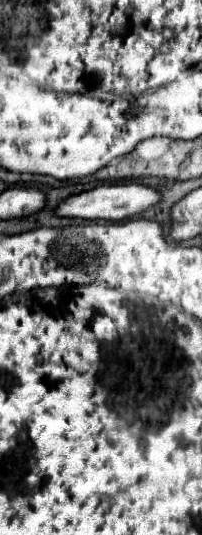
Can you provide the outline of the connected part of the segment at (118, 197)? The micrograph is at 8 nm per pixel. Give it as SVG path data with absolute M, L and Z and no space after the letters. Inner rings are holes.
M133 183L133 185L101 185L95 187L91 191L85 191L81 195L73 195L69 199L65 199L59 207L57 207L57 215L59 217L77 217L77 219L103 219L103 221L125 221L131 219L143 211L147 211L149 207L157 205L161 201L161 193L149 185L143 183Z

